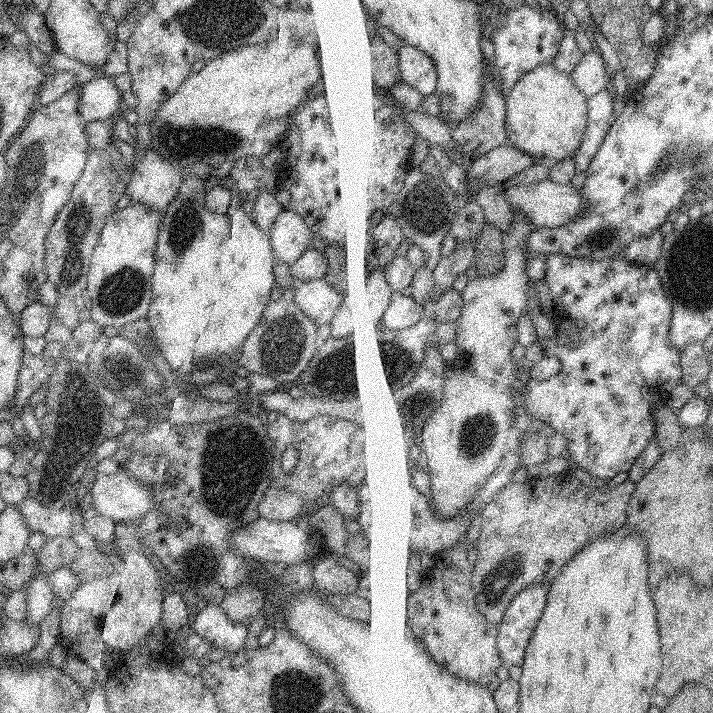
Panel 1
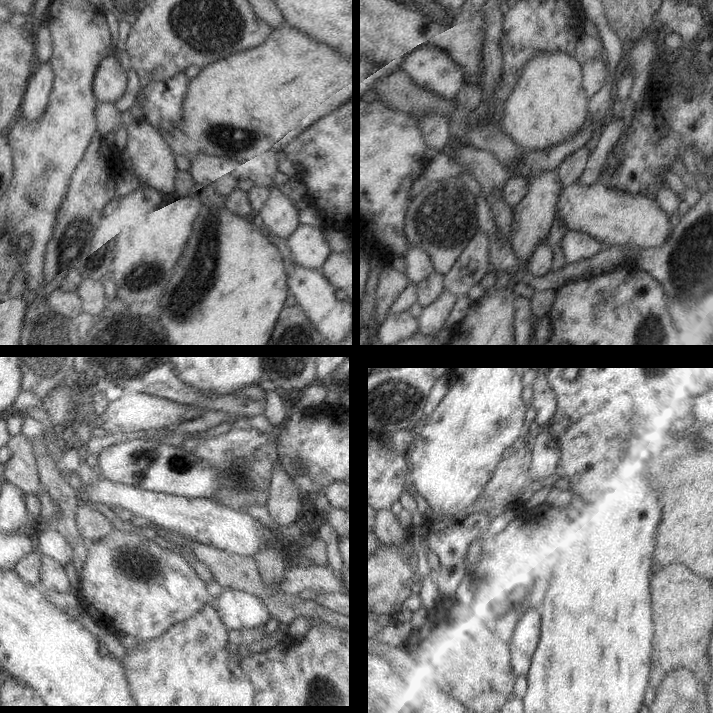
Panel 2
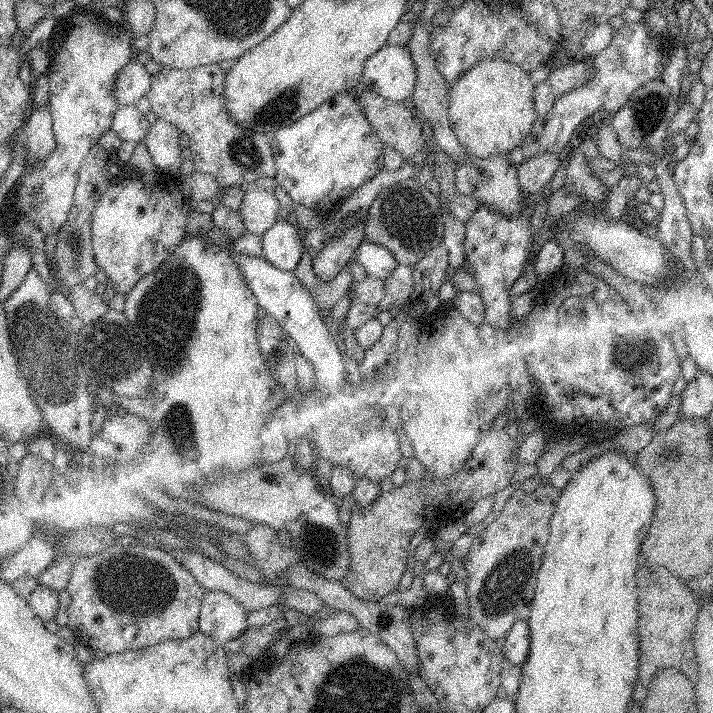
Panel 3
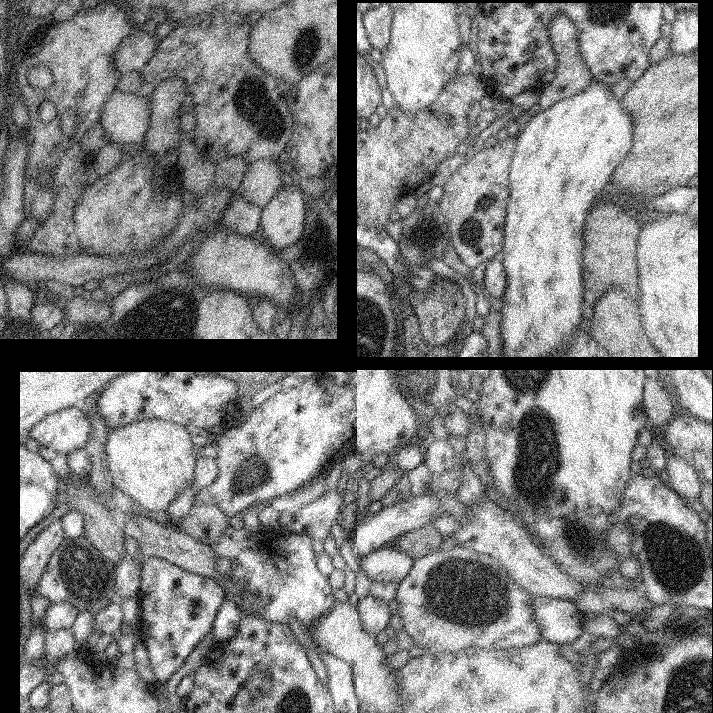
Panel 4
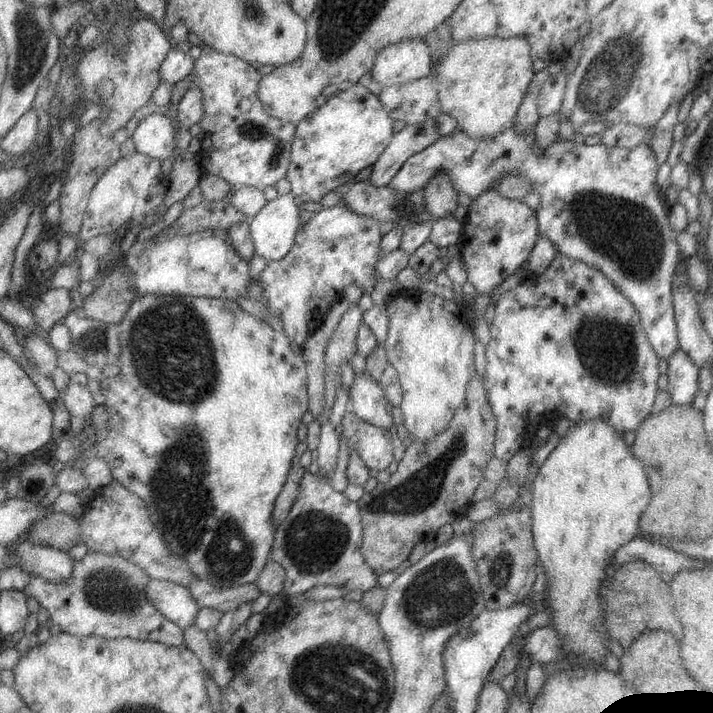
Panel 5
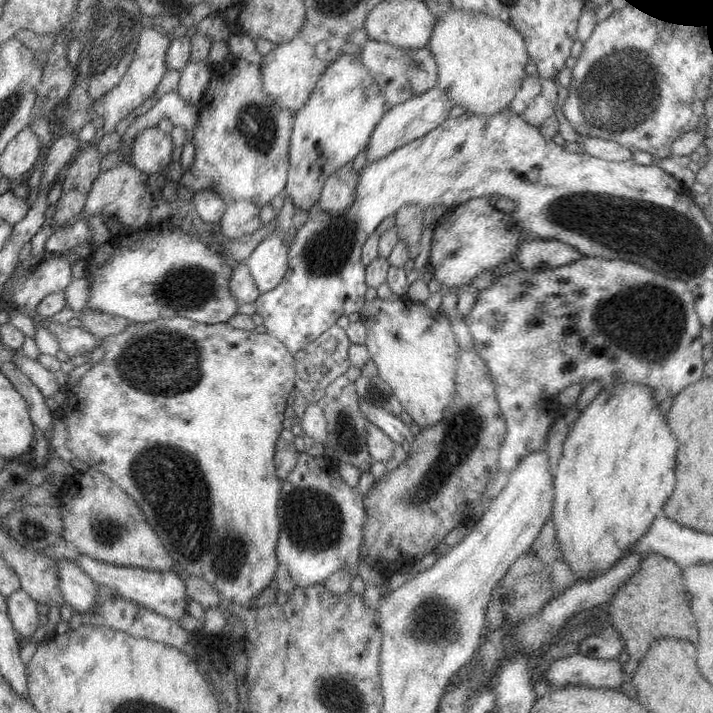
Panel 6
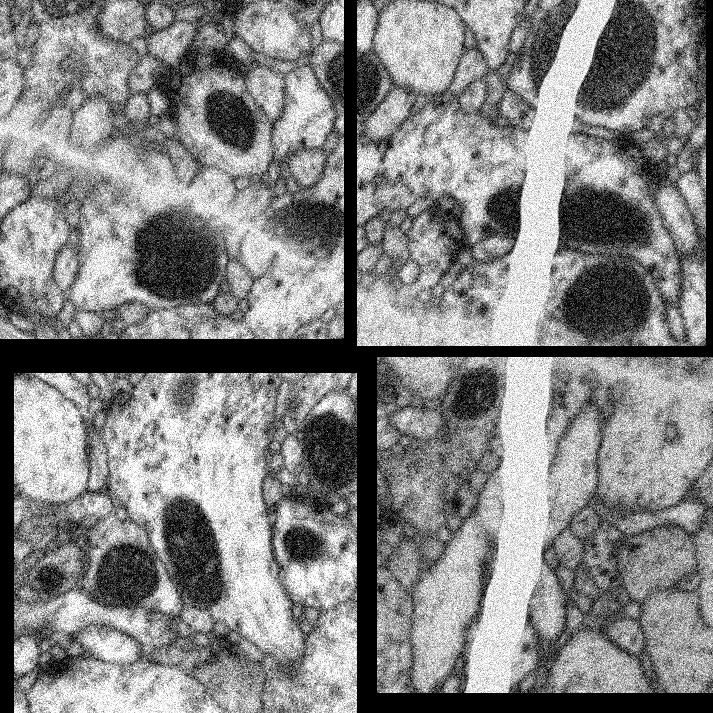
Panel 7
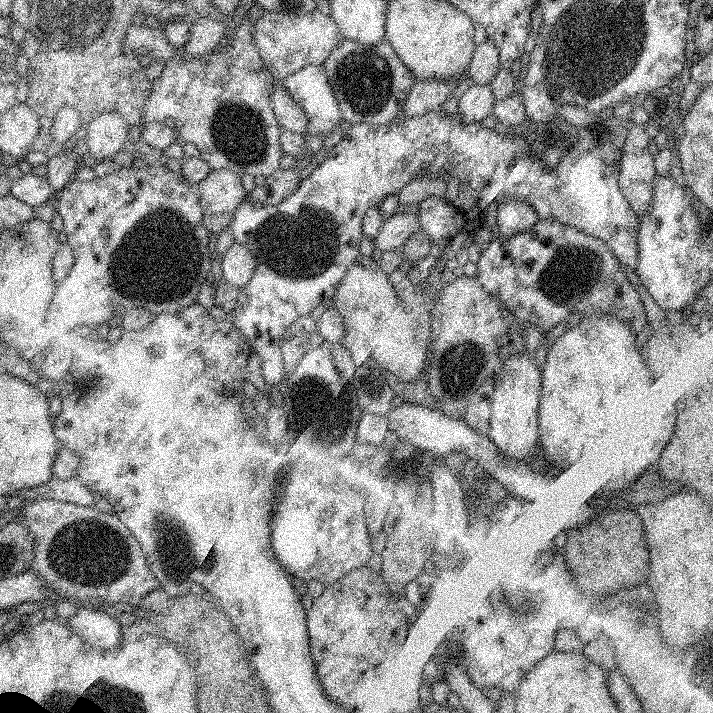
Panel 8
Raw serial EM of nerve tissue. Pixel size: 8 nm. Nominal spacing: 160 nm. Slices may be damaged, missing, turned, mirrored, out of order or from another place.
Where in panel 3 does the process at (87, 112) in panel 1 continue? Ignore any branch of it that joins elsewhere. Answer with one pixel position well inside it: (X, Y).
(135, 80)

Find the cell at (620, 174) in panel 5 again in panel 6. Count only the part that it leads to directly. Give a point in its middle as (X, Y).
(641, 213)

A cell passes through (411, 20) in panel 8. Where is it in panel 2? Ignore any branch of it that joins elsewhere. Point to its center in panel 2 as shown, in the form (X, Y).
(547, 103)

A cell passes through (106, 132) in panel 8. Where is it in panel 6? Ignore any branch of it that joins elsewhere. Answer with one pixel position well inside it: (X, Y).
(122, 192)

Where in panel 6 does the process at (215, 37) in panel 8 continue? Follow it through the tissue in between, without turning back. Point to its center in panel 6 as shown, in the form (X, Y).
(192, 81)

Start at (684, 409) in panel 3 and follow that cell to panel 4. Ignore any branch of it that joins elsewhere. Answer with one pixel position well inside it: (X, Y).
(687, 34)

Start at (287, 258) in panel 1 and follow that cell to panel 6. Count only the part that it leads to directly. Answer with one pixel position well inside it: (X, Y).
(268, 263)

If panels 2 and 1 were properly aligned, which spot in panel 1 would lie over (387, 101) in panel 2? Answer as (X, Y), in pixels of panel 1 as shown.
(385, 87)

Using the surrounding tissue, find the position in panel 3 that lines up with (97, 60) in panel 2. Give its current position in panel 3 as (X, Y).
(105, 68)

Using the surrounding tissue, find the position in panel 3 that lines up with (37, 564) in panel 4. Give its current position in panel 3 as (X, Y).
(361, 209)

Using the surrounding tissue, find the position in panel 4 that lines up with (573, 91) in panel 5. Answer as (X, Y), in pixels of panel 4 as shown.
(228, 470)

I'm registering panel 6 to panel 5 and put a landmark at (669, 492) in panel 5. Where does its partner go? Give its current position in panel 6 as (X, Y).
(693, 489)

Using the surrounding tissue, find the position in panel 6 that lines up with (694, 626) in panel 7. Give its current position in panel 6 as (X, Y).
(687, 671)

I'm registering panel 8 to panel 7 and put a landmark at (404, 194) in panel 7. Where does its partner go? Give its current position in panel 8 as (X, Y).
(425, 186)

